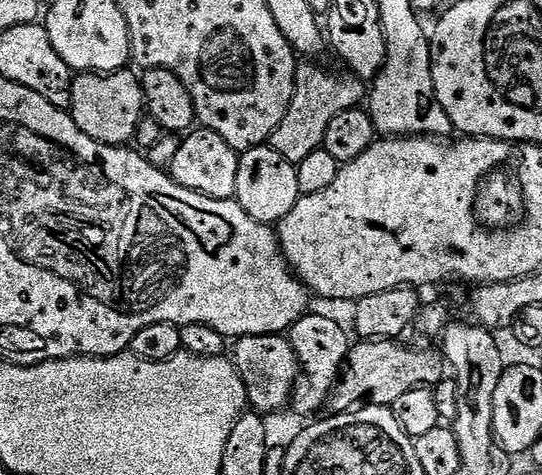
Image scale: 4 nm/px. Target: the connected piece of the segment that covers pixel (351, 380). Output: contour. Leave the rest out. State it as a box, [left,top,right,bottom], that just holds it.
[327,339,447,413]

